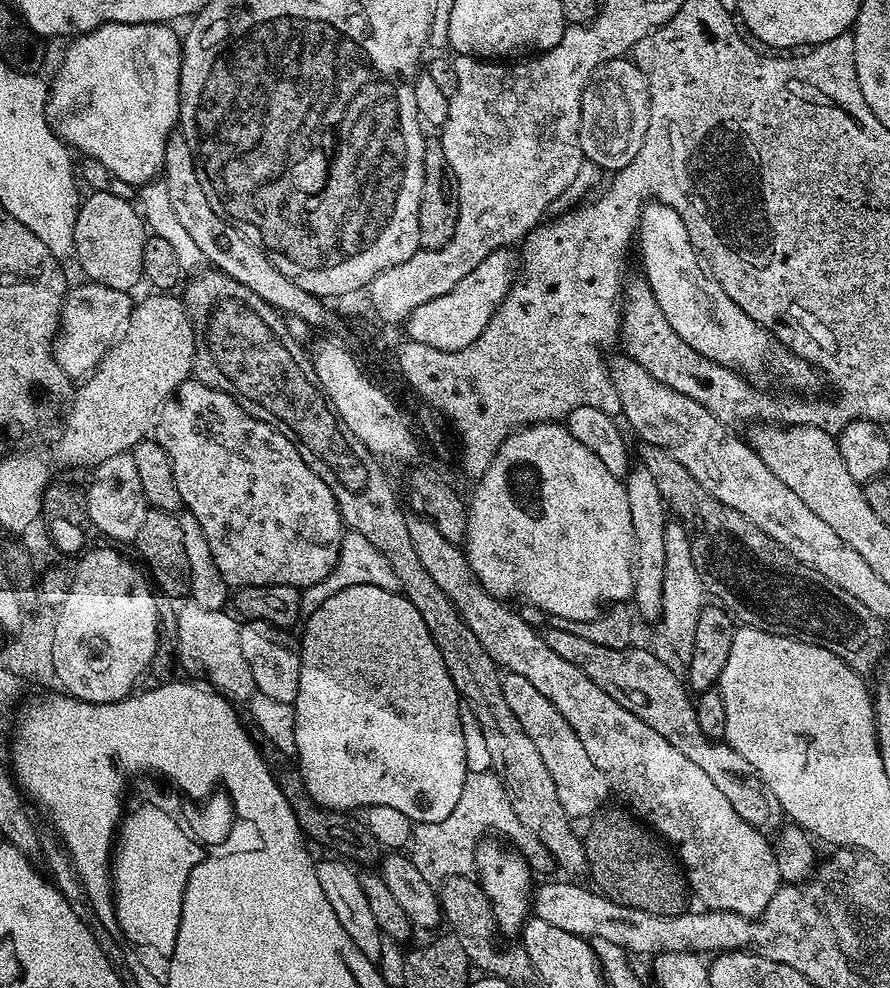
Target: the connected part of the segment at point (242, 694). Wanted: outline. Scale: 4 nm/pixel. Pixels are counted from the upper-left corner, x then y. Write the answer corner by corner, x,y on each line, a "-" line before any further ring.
193,604
179,609
176,615
174,650
177,663
190,674
203,678
211,687
233,703
247,703
255,695
256,683
242,655
240,624
235,615
225,609
206,610

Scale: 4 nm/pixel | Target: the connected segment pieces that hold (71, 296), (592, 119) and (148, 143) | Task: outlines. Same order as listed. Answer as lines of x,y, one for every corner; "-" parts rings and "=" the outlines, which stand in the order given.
83,283
77,288
75,285
64,297
60,331
56,333
56,343
52,345
52,357
73,382
83,382
96,371
104,361
104,355
119,340
134,307
133,297
127,292
101,284
=
628,58
601,64
582,94
580,141
584,159
596,163
608,174
629,166
630,162
634,162
634,154
642,150
642,138
646,138
646,126
649,122
648,80
639,66
=
103,24
94,30
90,30
85,36
75,37
72,44
64,52
64,61
56,72
56,77
50,80
48,90
48,105
46,114
48,124
54,130
54,134
68,145
69,149
75,150
81,157
89,160
102,162
106,170
110,170
122,182
130,182
133,186
143,186
157,179
164,171
164,159
166,158
166,142
177,131
180,122
180,53
182,40
176,36
175,27
168,24

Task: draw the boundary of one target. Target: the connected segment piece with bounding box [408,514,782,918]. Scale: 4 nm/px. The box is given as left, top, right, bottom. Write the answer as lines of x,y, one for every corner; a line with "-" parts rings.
414,514
408,516
408,529
410,538
414,542
414,550
426,566
430,578
434,578
434,583
438,585
438,590
450,598
450,602
456,608
456,613
464,620
470,630
474,630
474,638
482,642
486,654
494,658
494,662
505,673
513,672
522,674
526,682
531,682
536,689
570,722
570,730
578,734
578,742
582,742
590,762
598,766
608,776
608,787
613,793
616,792
625,800
623,803
651,831
663,838
674,849
674,855
688,881
691,895
701,900
705,909
713,912
733,912
739,916
755,918
762,915
766,906
770,904
770,898
782,887
782,881
778,874
778,862
773,845
765,833
754,830
750,822
743,820
730,806
730,801
710,782
708,775
686,754
681,754
679,750
674,750
662,734
658,734
650,728
640,718
636,718
632,712
620,706
602,686
594,686
578,666
566,662
566,658
561,658
546,646
543,635
537,629
531,628
522,620
519,611
515,607
509,606
505,601
499,600
497,596
490,595
485,588
480,585
478,578
472,573
472,568
468,564
465,549
459,544
450,542
450,538
438,530
438,526
423,515

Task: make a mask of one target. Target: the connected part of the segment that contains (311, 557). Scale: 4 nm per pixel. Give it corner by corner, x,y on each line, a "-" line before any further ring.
189,378
183,384
178,385
175,394
160,407
160,416
156,420
154,438
166,450
170,458
170,466
174,466
174,482
178,482
178,494
181,505
194,518
198,518
198,526
202,526
202,534
206,534
206,542
210,542
210,554
214,554
214,562
218,565
218,571
228,583
229,589
245,588
246,586
294,586
298,589
306,589
322,582
334,570
338,562
338,554
342,546
342,538
346,531
344,519
340,517
338,502
334,494
330,494
330,486
302,462
302,454
281,434
274,430
266,422
251,416
242,405
230,394
222,390
214,390
195,378

